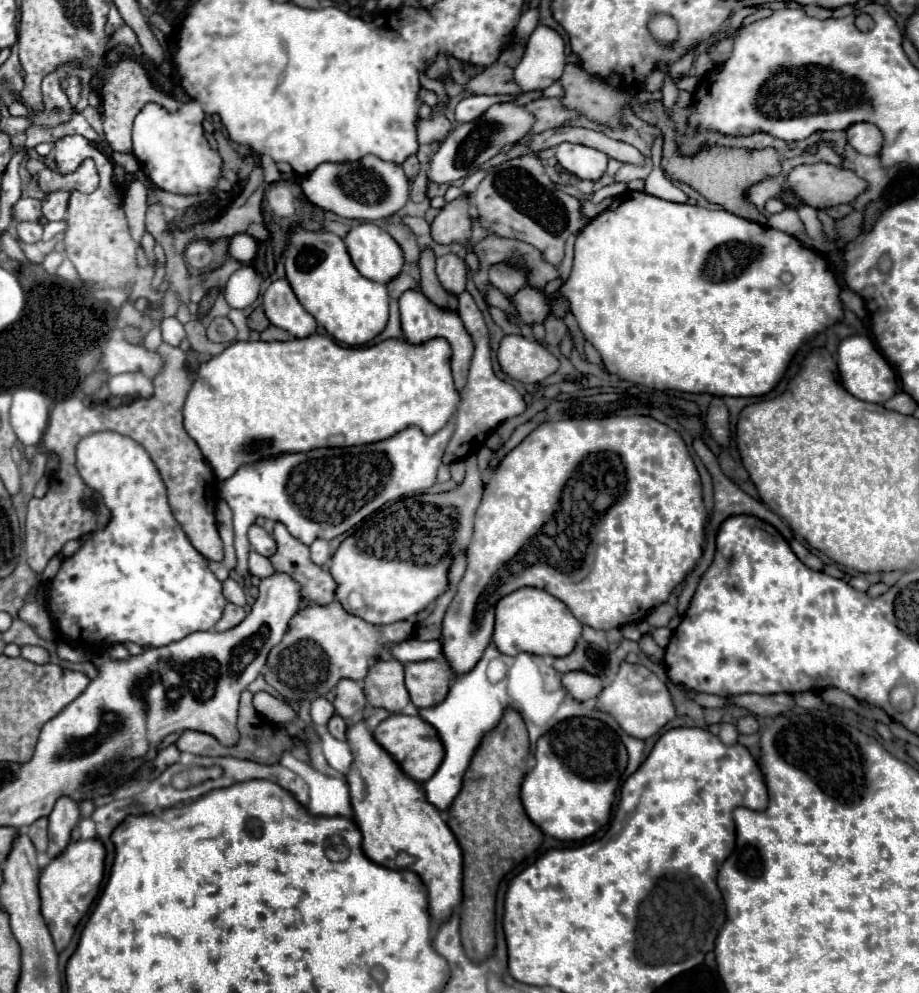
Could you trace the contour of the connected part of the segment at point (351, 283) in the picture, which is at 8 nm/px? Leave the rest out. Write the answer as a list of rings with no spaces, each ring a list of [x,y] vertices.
[[[302,226],[290,228],[286,248],[286,280],[296,298],[320,326],[338,342],[362,346],[376,338],[388,322],[388,292],[384,284],[364,278],[352,264],[344,240],[332,232],[308,232]]]

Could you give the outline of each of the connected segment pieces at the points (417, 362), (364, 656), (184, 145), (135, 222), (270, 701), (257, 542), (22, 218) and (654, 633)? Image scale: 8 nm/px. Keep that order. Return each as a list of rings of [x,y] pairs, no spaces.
[[[312,334],[308,338],[294,338],[288,342],[234,342],[222,354],[214,356],[210,362],[204,362],[200,366],[198,378],[196,378],[192,390],[188,392],[188,398],[184,404],[184,426],[186,426],[188,434],[200,446],[204,458],[214,468],[214,474],[218,480],[230,478],[242,464],[250,464],[260,458],[272,458],[272,456],[278,456],[284,452],[308,452],[314,448],[328,448],[328,446],[342,448],[342,446],[356,446],[356,444],[372,444],[372,442],[386,440],[408,426],[416,426],[426,436],[430,436],[448,424],[448,420],[454,416],[454,410],[460,402],[460,392],[454,386],[454,378],[452,378],[452,370],[450,370],[450,354],[452,354],[452,350],[450,350],[450,344],[446,338],[432,338],[422,344],[410,344],[406,340],[390,338],[380,344],[366,346],[366,348],[340,346],[330,336],[322,336],[322,334]]]
[[[336,600],[326,606],[306,606],[292,616],[282,642],[270,650],[266,662],[268,668],[264,672],[266,682],[288,702],[312,702],[318,696],[326,696],[340,678],[362,680],[372,664],[370,658],[380,656],[386,644],[408,640],[414,628],[414,620],[402,620],[386,626],[368,624],[366,620],[348,614]]]
[[[196,100],[182,104],[176,112],[168,112],[156,102],[148,102],[134,120],[132,152],[140,167],[160,190],[172,194],[212,194],[222,178],[222,158],[210,148],[202,128],[204,110]]]
[[[132,182],[132,184],[128,184],[126,198],[124,198],[124,212],[126,212],[128,228],[130,228],[132,238],[136,242],[140,242],[140,238],[146,232],[146,228],[144,228],[144,214],[146,214],[146,208],[148,208],[146,192],[148,192],[148,188],[144,184]]]
[[[256,692],[254,706],[256,710],[260,710],[260,714],[264,714],[264,718],[268,718],[274,724],[288,724],[298,718],[298,712],[288,702],[278,700],[268,692]]]
[[[256,524],[248,530],[248,540],[250,540],[252,548],[254,548],[258,554],[262,554],[262,556],[272,556],[272,554],[276,552],[276,542],[274,542],[274,538],[272,538],[264,528],[260,528],[260,526],[256,526]]]
[[[20,198],[14,204],[14,218],[18,222],[38,222],[42,218],[42,200]]]
[[[654,628],[650,630],[650,636],[654,638],[654,642],[658,646],[666,646],[670,642],[670,636],[672,636],[672,630],[670,628]]]

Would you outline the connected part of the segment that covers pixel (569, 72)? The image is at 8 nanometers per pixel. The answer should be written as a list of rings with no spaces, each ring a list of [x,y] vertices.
[[[566,64],[562,74],[562,86],[566,90],[562,102],[580,114],[602,122],[606,126],[616,126],[620,120],[618,110],[630,102],[626,92],[618,92],[604,80],[582,70],[578,64]]]

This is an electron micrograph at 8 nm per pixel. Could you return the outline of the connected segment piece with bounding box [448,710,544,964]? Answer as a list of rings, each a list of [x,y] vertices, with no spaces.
[[[506,710],[500,724],[484,736],[474,754],[464,786],[450,806],[448,826],[460,842],[464,854],[464,896],[460,904],[460,936],[466,956],[472,962],[484,962],[496,950],[494,902],[500,880],[524,858],[534,854],[544,834],[530,822],[520,802],[520,784],[526,774],[524,760],[530,752],[524,720],[516,710]]]

